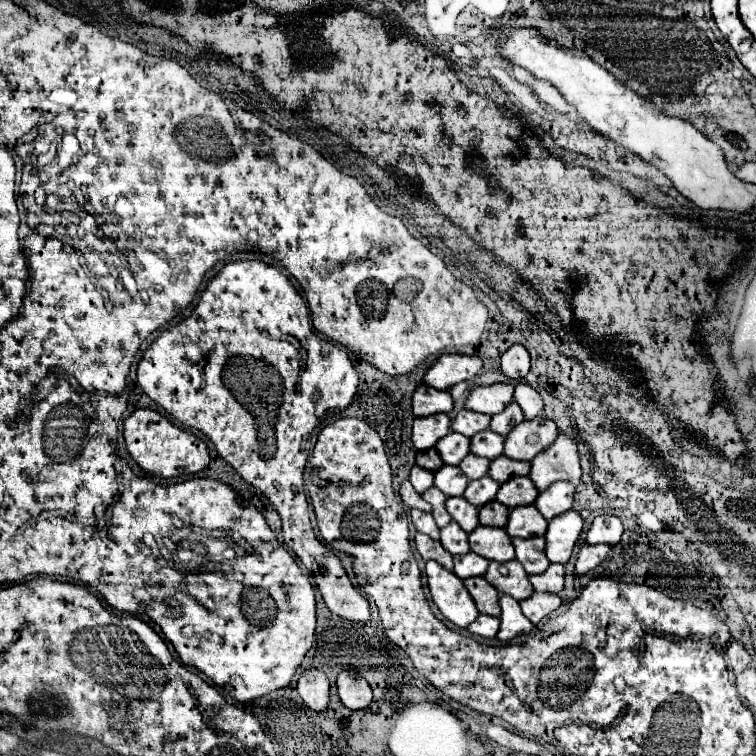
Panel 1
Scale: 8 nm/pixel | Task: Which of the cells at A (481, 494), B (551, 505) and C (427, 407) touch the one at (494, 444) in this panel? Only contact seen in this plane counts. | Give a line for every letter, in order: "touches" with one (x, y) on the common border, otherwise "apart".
A: apart
B: apart
C: apart

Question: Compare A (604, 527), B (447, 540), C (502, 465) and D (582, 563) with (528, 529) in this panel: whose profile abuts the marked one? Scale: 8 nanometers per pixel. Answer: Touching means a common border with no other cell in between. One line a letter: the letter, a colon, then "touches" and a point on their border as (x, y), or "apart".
A: apart
B: apart
C: apart
D: apart

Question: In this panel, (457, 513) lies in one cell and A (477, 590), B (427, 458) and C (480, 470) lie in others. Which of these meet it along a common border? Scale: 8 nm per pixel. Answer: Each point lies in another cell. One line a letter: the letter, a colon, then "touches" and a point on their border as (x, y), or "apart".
A: apart
B: apart
C: apart

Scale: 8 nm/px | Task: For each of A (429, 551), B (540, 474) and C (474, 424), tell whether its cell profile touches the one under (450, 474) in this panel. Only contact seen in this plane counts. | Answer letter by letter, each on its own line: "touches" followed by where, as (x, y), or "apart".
A: apart
B: apart
C: apart

